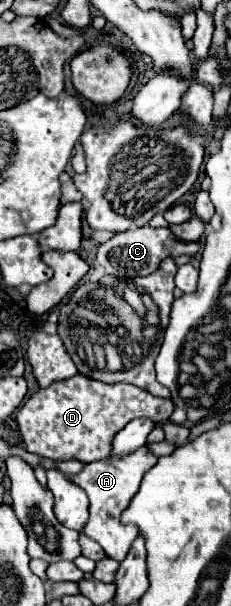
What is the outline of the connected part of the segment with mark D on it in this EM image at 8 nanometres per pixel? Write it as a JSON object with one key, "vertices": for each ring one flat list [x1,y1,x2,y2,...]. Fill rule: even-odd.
{"vertices":[[76,374,68,380,52,382,48,388,40,388,16,414,16,422,20,428,20,434,24,438,24,446,30,452,36,452,44,458,52,460,66,460,66,458,80,458,84,462,102,460,108,456,110,440,114,432,124,428,132,418,150,418,154,424,164,424,170,414,174,412,172,400,156,398,150,392,134,386,134,384,104,384,92,378,86,378,82,374]]}

